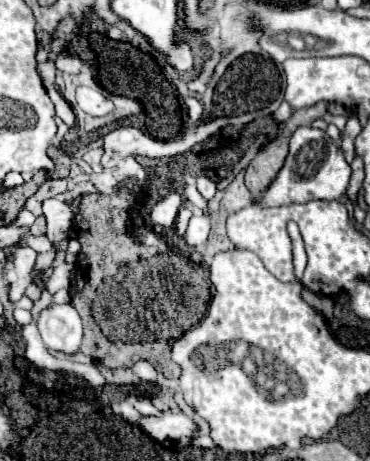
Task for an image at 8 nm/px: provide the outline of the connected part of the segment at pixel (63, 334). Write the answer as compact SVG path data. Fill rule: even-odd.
M72 302L56 304L40 312L38 330L48 348L74 354L82 344L82 318Z

